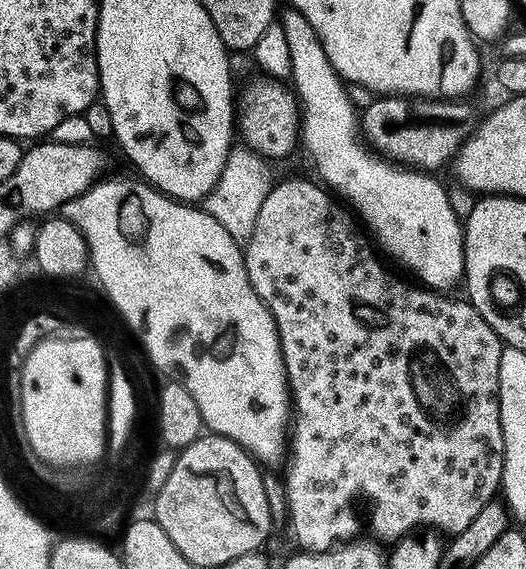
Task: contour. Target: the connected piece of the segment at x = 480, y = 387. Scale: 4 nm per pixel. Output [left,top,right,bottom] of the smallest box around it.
[242,179,505,552]

